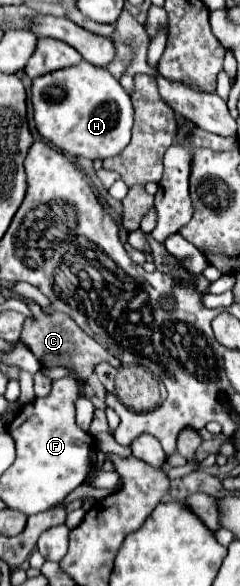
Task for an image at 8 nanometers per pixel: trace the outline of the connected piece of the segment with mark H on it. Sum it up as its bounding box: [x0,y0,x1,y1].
[31,61,133,159]

